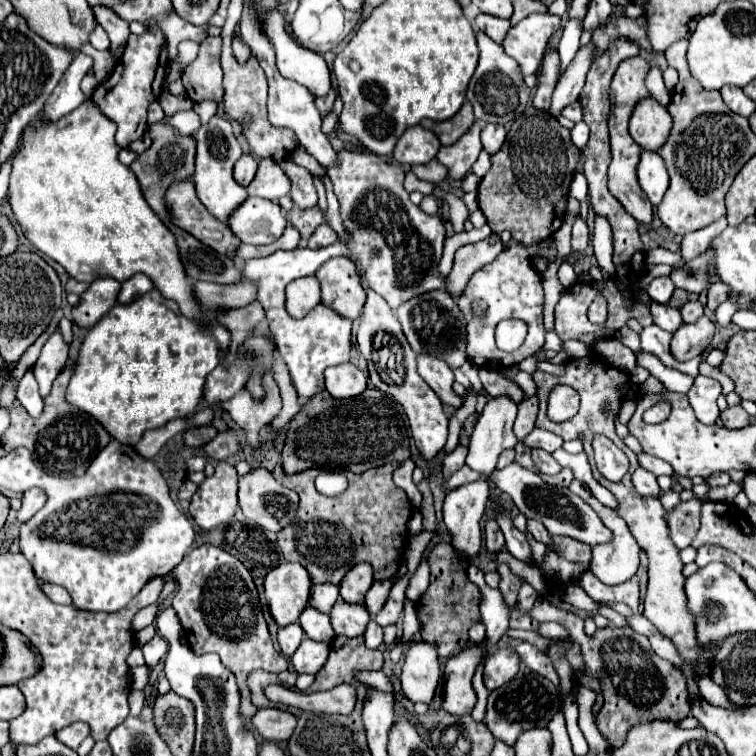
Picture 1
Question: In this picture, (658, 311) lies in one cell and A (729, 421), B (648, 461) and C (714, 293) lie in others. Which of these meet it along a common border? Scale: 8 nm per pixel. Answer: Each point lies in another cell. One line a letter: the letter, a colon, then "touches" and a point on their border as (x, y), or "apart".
A: apart
B: apart
C: apart

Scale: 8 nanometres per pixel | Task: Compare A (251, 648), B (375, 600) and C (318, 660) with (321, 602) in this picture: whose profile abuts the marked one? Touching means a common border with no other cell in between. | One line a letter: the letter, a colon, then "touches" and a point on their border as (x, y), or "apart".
A: apart
B: apart
C: apart

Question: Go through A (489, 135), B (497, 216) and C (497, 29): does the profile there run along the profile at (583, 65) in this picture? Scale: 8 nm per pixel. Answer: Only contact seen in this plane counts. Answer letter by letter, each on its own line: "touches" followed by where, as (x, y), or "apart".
A: apart
B: touches (551, 114)
C: apart

